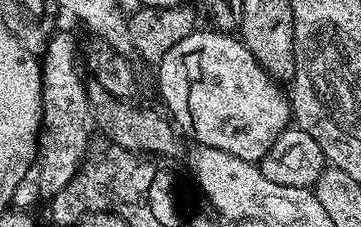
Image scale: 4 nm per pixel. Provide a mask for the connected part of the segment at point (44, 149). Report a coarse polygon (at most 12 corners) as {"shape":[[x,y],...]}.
{"shape":[[53,32],[39,66],[36,158],[17,202],[70,183],[94,137],[75,35]]}

